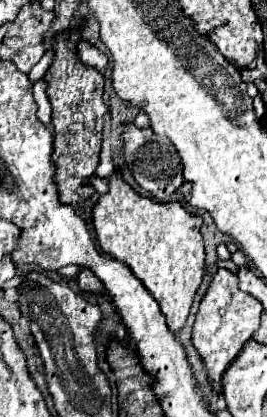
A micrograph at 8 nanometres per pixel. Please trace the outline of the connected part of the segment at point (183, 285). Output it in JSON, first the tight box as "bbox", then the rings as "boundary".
{"bbox":[94,172,206,334],"boundary":[[[114,172],[114,176],[108,178],[108,184],[108,194],[100,196],[94,206],[94,230],[98,244],[108,256],[130,266],[134,276],[158,302],[162,314],[168,318],[170,330],[178,334],[184,328],[204,276],[206,254],[200,234],[202,218],[188,214],[178,202],[158,204],[150,198],[138,196],[122,180],[120,172]]]}

